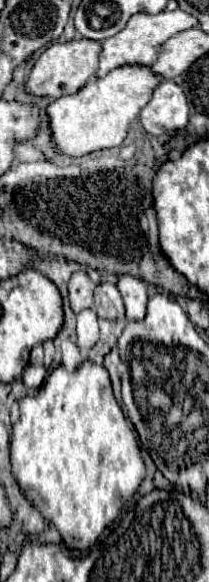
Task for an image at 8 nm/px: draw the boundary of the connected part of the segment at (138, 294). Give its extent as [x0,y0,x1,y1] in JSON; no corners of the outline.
[118,276,146,320]

